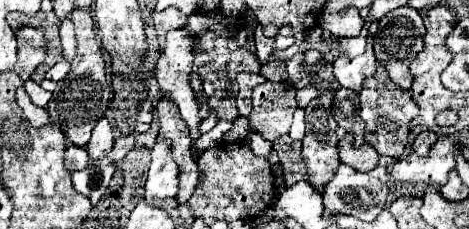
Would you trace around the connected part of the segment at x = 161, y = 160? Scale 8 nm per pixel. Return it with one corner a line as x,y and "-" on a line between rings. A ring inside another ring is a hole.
157,139
151,155
151,167
145,183
145,201
155,203
167,197
175,197
179,169
169,153
165,139

